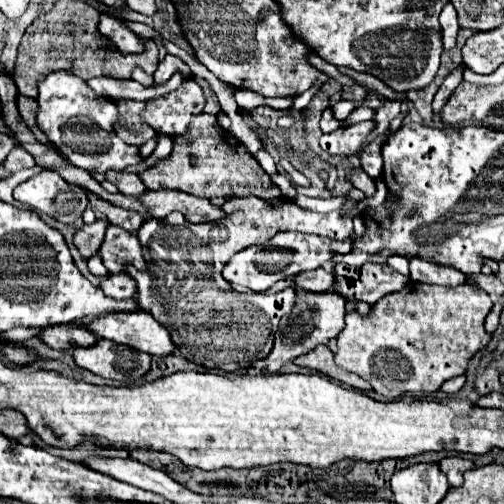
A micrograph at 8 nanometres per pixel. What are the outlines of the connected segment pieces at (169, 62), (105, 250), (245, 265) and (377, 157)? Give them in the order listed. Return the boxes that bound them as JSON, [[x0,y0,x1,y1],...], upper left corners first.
[[153,55,187,85],[99,225,147,273],[223,247,299,293],[361,133,387,179]]

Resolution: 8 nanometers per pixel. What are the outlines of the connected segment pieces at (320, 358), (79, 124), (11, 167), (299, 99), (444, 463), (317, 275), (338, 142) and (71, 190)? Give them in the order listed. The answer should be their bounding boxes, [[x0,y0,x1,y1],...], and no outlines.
[[293,345,371,389],[37,71,145,173],[3,145,35,173],[292,81,323,110],[439,457,475,487],[291,269,333,291],[321,119,377,155],[13,171,87,225]]

